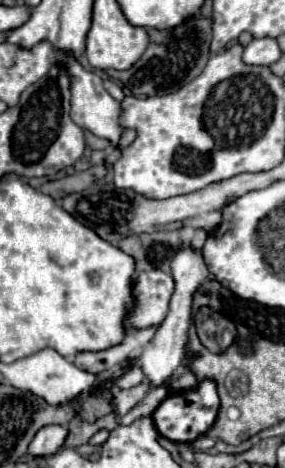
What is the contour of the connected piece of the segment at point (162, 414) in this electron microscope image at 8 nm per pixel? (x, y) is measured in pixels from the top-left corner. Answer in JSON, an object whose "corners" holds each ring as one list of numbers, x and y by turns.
{"corners":[[200,380,198,386,190,388,190,390,182,390,182,392,176,392,172,396,168,396,152,414,152,420,154,420,154,426,156,430,172,440,172,442,180,442,180,444,192,444,196,438,200,438,202,434,206,434,212,424,216,422,216,416,218,416,218,410,220,410,220,398,218,398,218,388,216,388,216,382,214,380]]}

